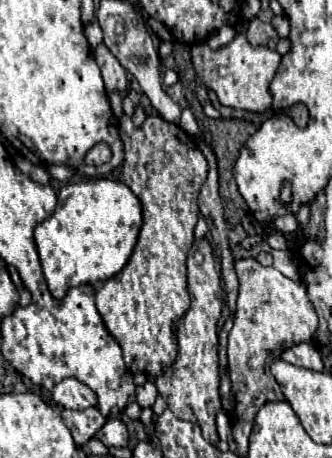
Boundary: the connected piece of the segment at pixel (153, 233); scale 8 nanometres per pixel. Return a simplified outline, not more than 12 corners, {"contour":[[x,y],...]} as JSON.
{"contour":[[120,118],[144,220],[96,308],[132,372],[176,358],[208,164],[178,124]]}

